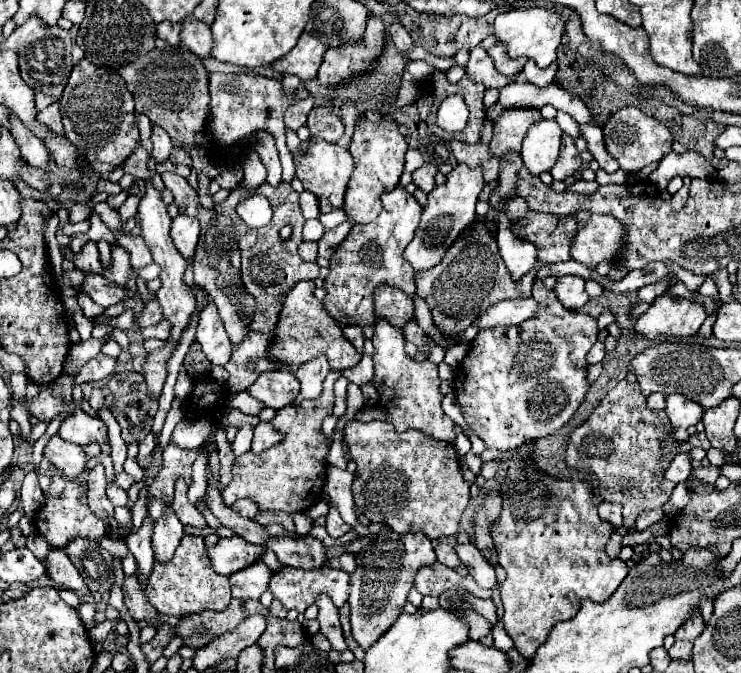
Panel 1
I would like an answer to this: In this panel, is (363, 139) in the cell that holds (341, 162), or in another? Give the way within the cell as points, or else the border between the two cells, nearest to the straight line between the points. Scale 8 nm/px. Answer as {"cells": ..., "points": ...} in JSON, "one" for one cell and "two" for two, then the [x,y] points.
{"cells":"two","points":[[343,209],[347,183],[350,179],[350,176],[352,175],[352,172],[354,171],[353,158],[350,154],[350,151],[348,150]]}

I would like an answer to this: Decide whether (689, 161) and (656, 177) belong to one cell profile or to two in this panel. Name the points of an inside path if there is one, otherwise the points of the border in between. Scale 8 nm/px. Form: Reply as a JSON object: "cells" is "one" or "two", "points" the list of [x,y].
{"cells":"one","points":[[673,164]]}

